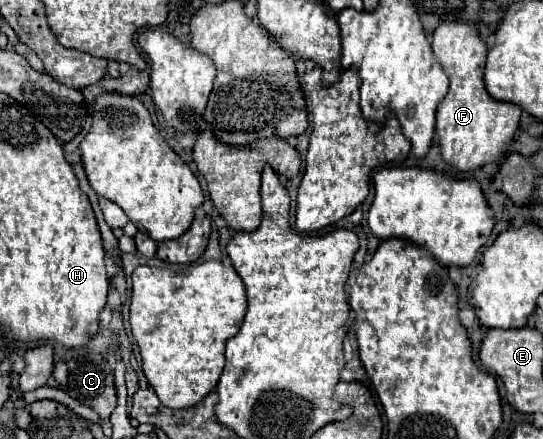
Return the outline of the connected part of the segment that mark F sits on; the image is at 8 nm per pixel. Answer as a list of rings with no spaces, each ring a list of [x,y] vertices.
[[[443,23],[433,31],[431,41],[433,53],[449,77],[449,91],[437,107],[437,127],[439,149],[443,161],[461,175],[469,175],[475,169],[495,163],[505,155],[505,147],[513,141],[519,127],[521,109],[503,101],[495,101],[485,91],[483,69],[487,47],[479,39],[477,27],[471,23]]]

